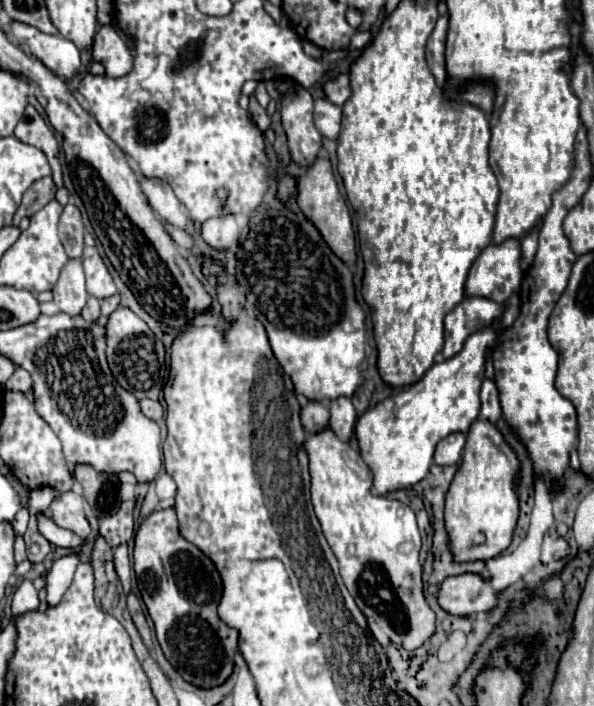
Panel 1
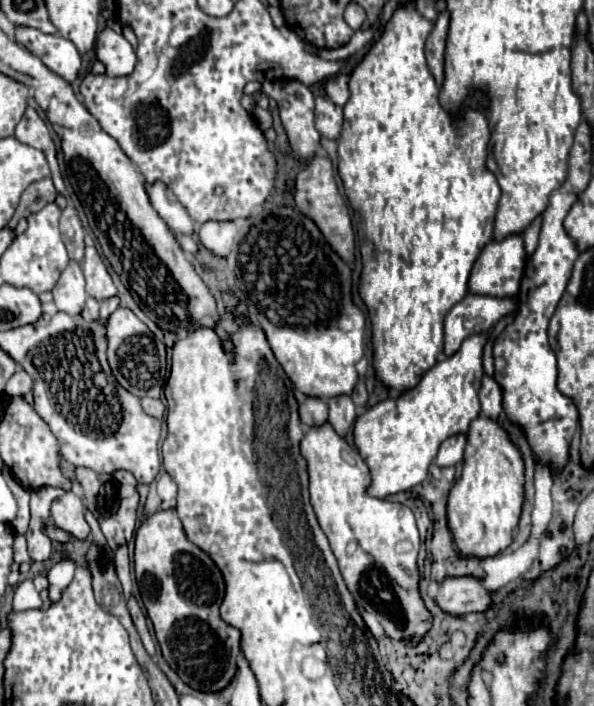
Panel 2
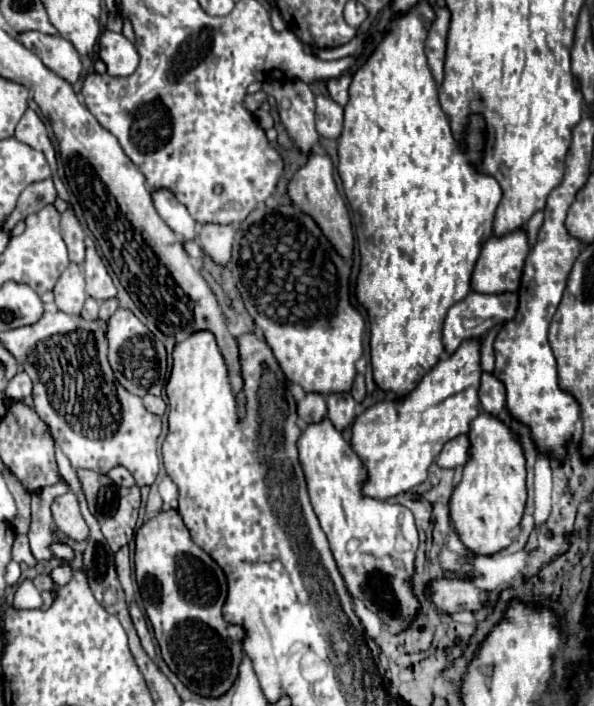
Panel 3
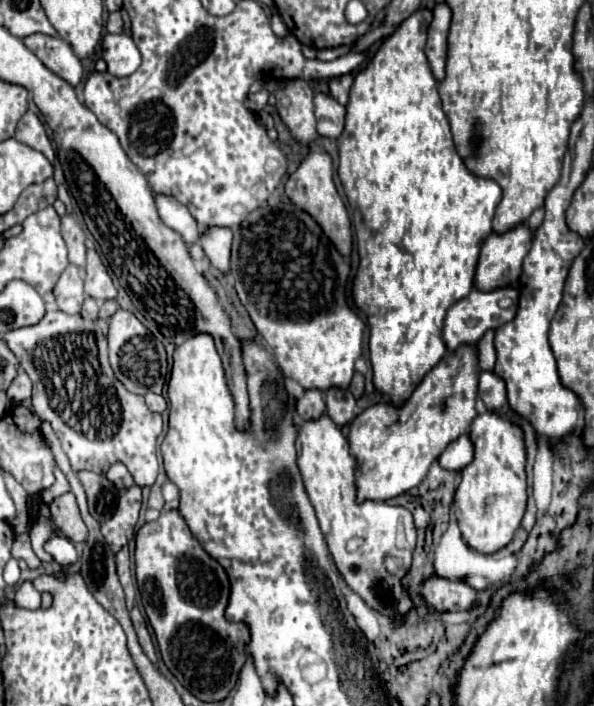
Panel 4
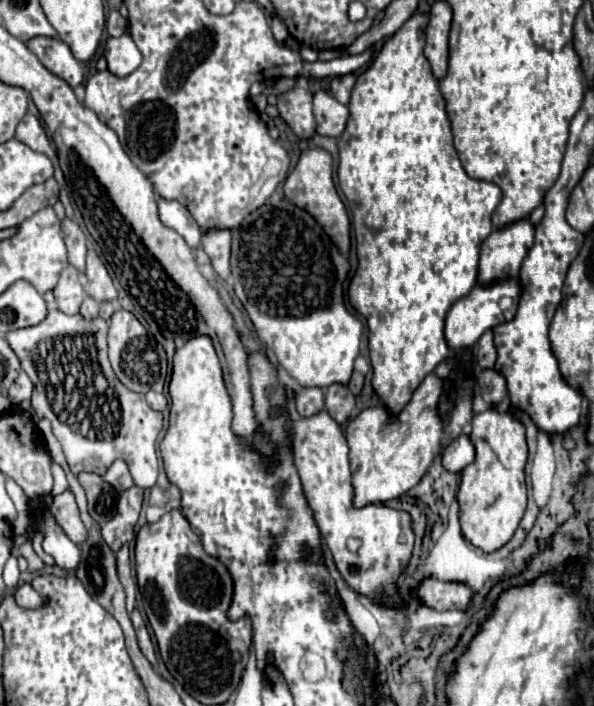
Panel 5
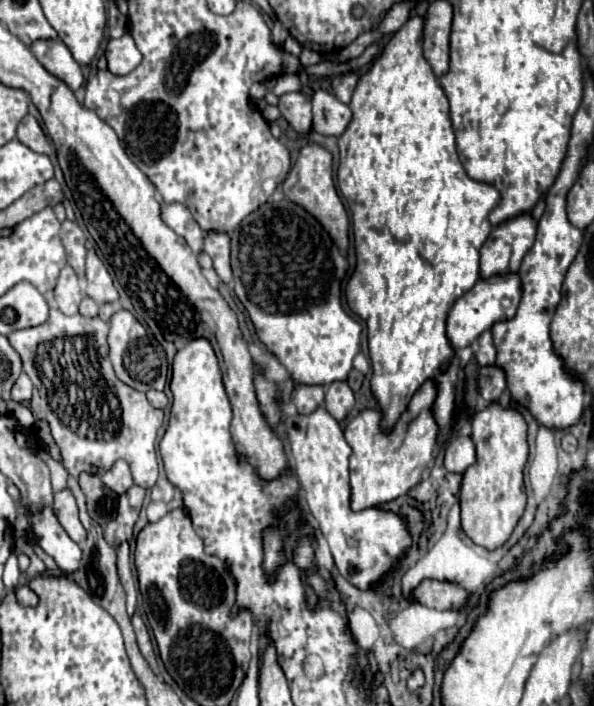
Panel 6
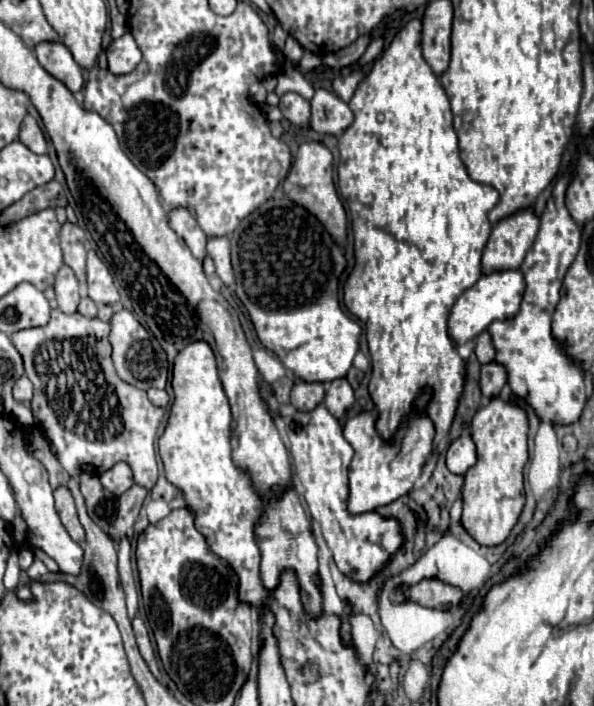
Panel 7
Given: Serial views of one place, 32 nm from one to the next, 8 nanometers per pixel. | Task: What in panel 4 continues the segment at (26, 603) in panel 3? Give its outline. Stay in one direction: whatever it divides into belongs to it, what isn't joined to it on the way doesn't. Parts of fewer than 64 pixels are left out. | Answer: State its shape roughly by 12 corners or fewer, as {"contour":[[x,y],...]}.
{"contour":[[22,582],[14,604],[20,608],[40,608],[40,592],[32,582]]}

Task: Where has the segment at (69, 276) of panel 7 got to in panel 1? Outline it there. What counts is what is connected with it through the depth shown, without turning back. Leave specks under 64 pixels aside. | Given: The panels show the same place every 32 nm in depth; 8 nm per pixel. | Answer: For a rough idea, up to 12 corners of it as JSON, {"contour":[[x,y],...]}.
{"contour":[[80,258],[66,262],[52,292],[62,312],[78,316],[88,292]]}

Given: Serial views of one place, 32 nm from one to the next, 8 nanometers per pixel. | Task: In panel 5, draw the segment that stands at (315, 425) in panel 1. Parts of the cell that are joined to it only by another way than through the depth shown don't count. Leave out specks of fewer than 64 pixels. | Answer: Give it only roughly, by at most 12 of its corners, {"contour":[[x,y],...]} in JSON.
{"contour":[[304,388],[296,396],[302,418],[324,410],[324,390]]}

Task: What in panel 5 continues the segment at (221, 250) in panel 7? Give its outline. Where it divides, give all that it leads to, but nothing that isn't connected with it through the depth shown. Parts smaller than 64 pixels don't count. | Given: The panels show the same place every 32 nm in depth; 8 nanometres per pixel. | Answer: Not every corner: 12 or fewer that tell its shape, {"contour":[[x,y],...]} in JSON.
{"contour":[[206,230],[202,248],[222,278],[230,276],[230,230]]}

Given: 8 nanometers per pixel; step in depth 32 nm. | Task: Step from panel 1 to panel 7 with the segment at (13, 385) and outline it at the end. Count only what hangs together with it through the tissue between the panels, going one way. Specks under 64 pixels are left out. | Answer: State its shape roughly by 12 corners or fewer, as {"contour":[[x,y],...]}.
{"contour":[[28,376],[16,380],[14,400],[28,404],[32,400],[32,382]]}

